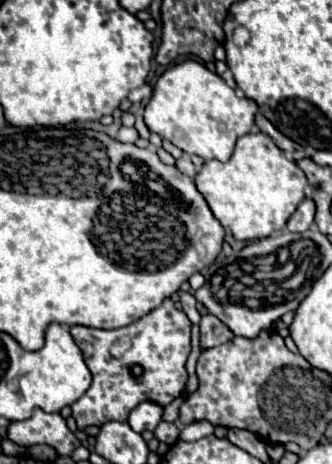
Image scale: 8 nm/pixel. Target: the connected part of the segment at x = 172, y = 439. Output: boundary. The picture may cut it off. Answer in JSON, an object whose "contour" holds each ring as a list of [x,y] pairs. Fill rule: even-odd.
{"contour":[[[160,421],[158,427],[154,429],[154,437],[156,437],[158,441],[166,443],[166,445],[176,443],[176,441],[178,441],[178,433],[180,433],[180,431],[176,429],[176,425],[174,425],[174,423],[166,423],[166,421]]]}

